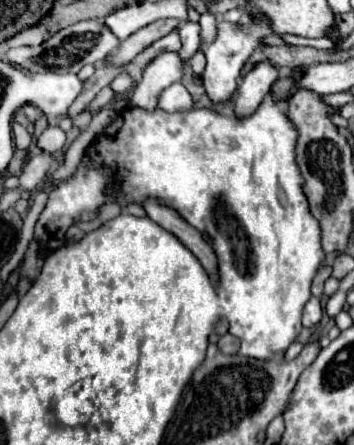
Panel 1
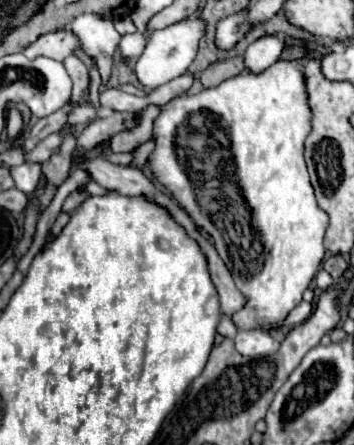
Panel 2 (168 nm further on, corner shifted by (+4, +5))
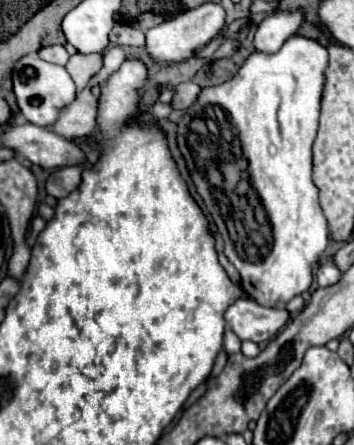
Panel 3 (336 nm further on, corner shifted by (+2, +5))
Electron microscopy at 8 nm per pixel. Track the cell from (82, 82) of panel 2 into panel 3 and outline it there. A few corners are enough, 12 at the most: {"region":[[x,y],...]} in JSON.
{"region":[[63,45],[43,47],[39,57],[65,65],[69,59],[69,53]]}

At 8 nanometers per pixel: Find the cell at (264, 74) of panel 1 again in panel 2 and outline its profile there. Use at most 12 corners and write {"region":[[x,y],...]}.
{"region":[[265,35],[247,47],[245,67],[263,73],[279,61],[283,43]]}

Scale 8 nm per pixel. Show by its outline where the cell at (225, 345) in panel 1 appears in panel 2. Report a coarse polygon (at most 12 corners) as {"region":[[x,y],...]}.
{"region":[[237,331],[235,349],[267,357],[281,347],[267,331]]}

